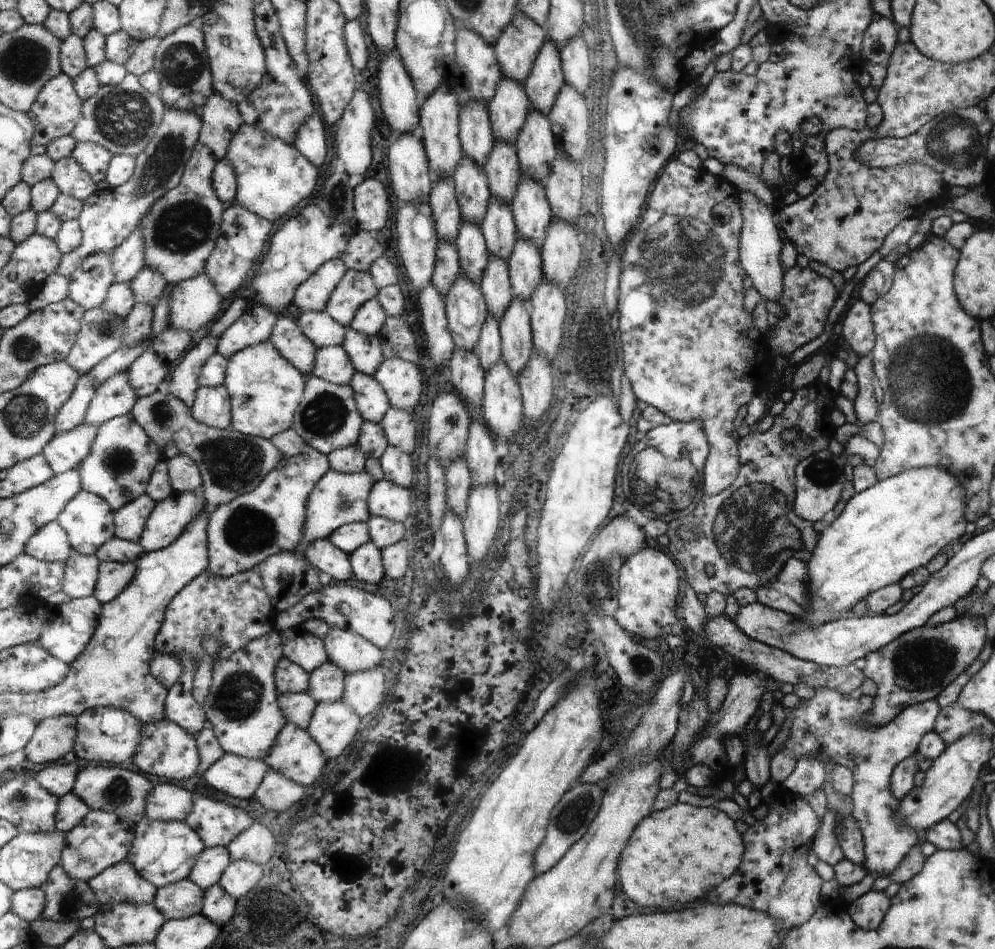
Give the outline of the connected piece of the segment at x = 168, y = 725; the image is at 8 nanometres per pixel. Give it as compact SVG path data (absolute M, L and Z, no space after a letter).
M166 718L158 724L145 724L145 734L137 756L134 756L134 764L141 772L164 776L171 780L188 780L196 774L200 774L202 755L198 748L197 735L182 728L174 720Z

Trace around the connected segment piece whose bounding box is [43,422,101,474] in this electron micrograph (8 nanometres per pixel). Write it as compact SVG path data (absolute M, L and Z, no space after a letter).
M85 422L70 432L57 434L43 452L55 474L64 474L79 468L92 454L100 431L100 426Z

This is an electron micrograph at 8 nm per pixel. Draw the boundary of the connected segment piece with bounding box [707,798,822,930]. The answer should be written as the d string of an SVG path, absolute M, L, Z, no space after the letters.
M794 798L792 802L781 803L779 806L774 805L765 818L757 819L756 824L749 826L743 833L746 852L740 870L714 888L707 895L707 902L716 902L720 905L737 904L768 912L770 916L782 920L787 926L787 930L791 926L808 923L817 912L820 886L822 886L820 876L806 862L806 856L810 854L810 848L813 847L812 838L814 838L816 830L818 830L818 818L804 798Z

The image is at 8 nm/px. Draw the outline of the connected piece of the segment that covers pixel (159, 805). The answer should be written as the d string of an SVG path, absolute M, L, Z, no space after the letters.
M171 782L158 784L148 796L147 815L152 820L187 822L195 805L196 794Z

